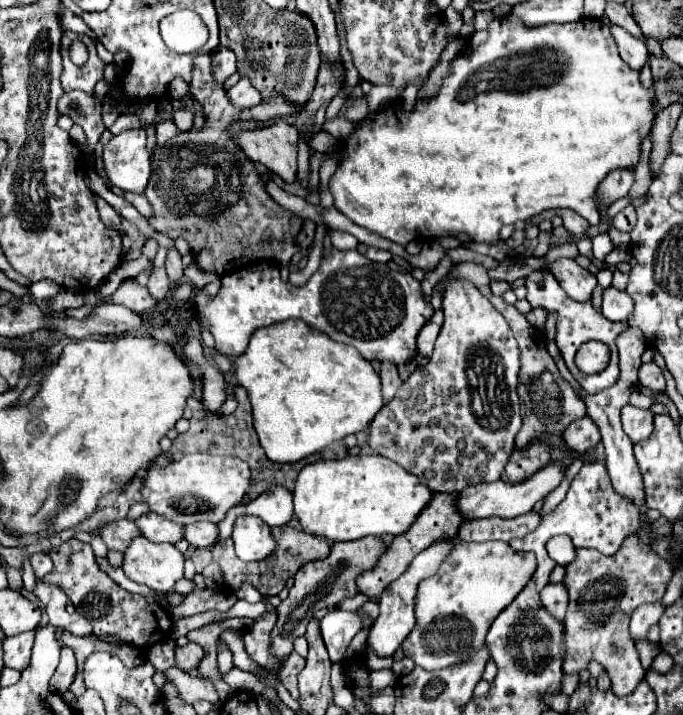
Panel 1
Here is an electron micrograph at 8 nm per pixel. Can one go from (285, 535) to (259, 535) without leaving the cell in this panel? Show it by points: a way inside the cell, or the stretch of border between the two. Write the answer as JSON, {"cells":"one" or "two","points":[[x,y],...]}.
{"cells":"two","points":[[231,538],[235,544],[236,554],[241,561],[251,563],[265,562],[272,559],[277,550],[277,542],[273,537],[272,527]]}

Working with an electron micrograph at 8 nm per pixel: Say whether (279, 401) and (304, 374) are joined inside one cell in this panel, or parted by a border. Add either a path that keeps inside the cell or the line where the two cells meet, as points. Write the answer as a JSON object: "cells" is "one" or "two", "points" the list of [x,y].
{"cells":"one","points":[[284,378]]}

